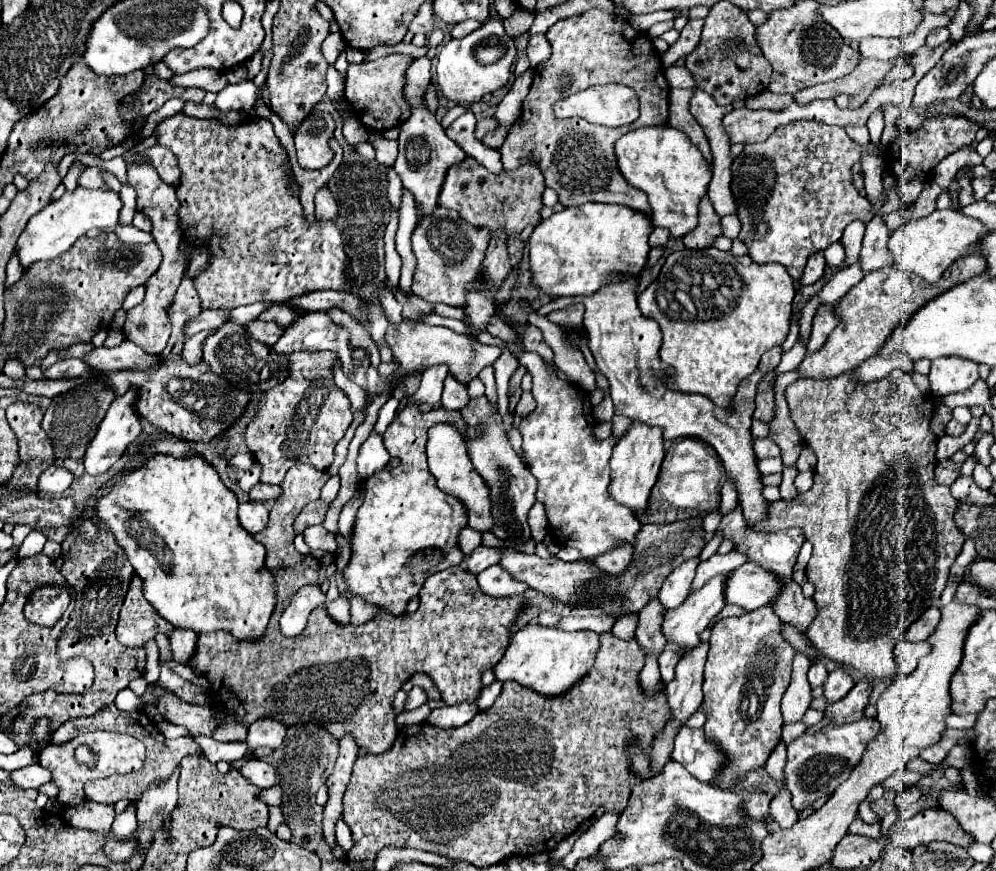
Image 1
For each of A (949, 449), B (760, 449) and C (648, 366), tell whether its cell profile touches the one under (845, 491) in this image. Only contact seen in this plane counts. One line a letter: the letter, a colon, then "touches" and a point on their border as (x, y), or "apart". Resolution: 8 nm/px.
A: touches (935, 450)
B: apart
C: touches (768, 515)

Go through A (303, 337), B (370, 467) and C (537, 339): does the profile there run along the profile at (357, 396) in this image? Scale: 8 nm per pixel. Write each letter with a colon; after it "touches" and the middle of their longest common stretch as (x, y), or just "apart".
A: touches (344, 372)
B: apart
C: apart

